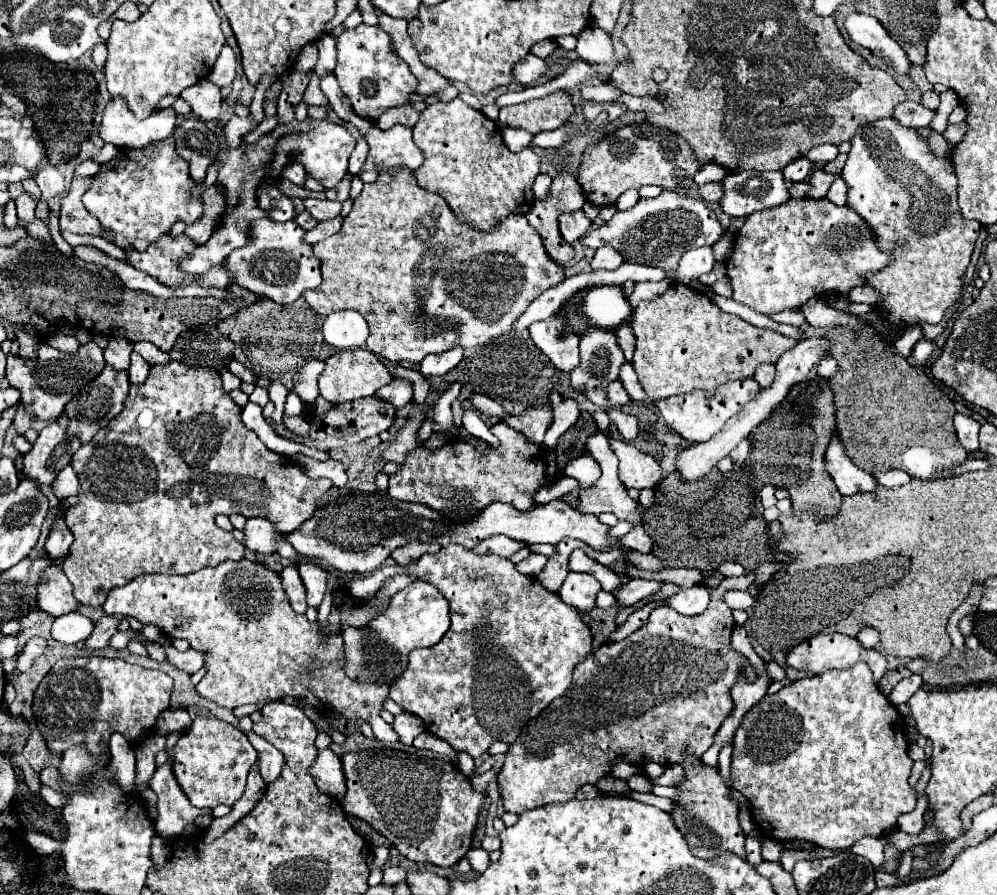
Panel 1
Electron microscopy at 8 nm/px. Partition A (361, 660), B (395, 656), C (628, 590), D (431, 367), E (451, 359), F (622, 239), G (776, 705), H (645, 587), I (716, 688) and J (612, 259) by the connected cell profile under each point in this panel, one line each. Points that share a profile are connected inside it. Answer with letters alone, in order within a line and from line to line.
A B
C H
D E
F
G
I
J

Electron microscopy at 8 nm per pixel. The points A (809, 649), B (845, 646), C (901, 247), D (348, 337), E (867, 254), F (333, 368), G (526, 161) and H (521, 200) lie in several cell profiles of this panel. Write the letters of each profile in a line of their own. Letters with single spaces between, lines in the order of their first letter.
A B
C
D
E
F
G H

